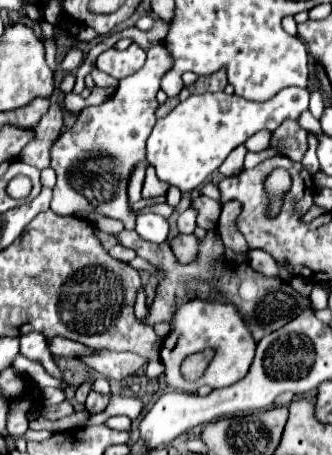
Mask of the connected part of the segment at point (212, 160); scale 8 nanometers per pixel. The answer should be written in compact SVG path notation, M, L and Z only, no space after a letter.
M283 88L267 102L249 102L237 94L227 96L225 92L191 94L179 102L165 118L157 120L147 140L147 162L153 164L157 176L177 186L183 194L203 186L207 176L221 166L227 154L243 144L257 130L275 130L285 118L299 118L309 106L307 88Z

